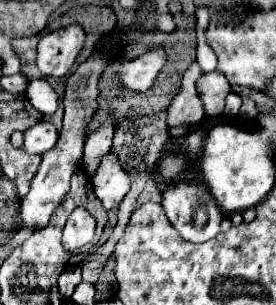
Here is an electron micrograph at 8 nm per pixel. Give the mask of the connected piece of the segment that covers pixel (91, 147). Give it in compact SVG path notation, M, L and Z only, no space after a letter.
M108 115L108 119L100 125L100 129L88 135L86 145L84 145L84 159L82 159L82 169L88 177L94 177L102 157L110 151L112 133L114 133L114 117Z

